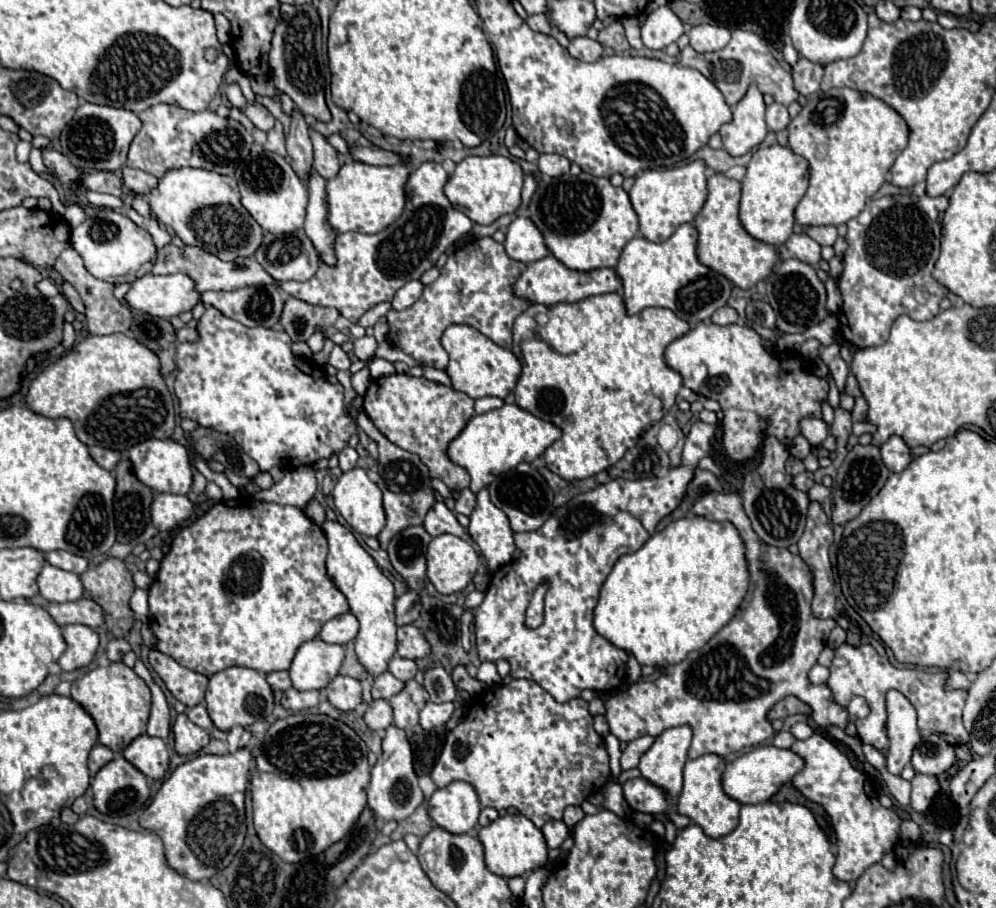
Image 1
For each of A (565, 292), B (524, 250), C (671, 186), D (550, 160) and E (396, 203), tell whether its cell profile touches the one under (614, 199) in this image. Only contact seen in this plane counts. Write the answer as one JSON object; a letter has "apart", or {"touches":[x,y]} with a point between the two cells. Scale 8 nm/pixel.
{"A":{"touches":[579,270]},"B":{"touches":[542,233]},"C":{"touches":[635,212]},"D":{"touches":[554,176]},"E":"apart"}

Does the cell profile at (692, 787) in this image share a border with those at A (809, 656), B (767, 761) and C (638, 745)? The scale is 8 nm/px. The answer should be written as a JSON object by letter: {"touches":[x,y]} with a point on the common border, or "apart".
{"A":{"touches":[707,753]},"B":{"touches":[723,787]},"C":"apart"}

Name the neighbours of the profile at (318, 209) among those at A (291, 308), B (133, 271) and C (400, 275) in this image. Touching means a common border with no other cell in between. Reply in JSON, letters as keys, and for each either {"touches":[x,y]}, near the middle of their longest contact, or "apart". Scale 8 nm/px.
{"A":"apart","B":"apart","C":{"touches":[335,255]}}

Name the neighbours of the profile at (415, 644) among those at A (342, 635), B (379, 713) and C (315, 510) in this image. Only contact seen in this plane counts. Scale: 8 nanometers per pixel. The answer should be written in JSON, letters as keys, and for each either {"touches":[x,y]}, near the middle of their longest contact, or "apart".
{"A":"apart","B":"apart","C":"apart"}

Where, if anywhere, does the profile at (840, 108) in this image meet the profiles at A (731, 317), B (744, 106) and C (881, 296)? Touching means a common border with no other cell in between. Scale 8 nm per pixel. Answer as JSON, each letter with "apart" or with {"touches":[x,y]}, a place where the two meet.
{"A":"apart","B":"apart","C":{"touches":[861,211]}}

